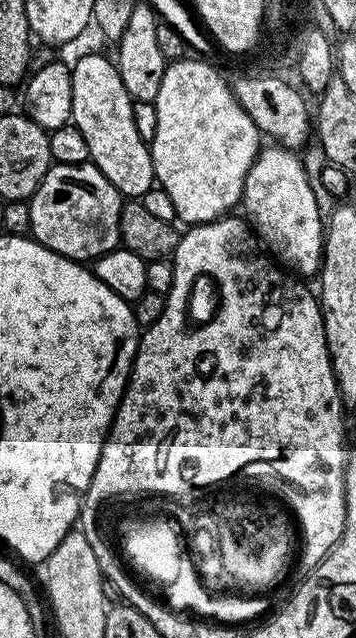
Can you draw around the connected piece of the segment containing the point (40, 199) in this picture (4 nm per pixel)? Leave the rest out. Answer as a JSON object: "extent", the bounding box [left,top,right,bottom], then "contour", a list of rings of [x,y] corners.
{"extent":[29,163,125,262],"contour":[[[52,163],[29,203],[30,235],[39,244],[65,258],[93,262],[97,257],[120,247],[119,223],[125,200],[93,163]]]}

